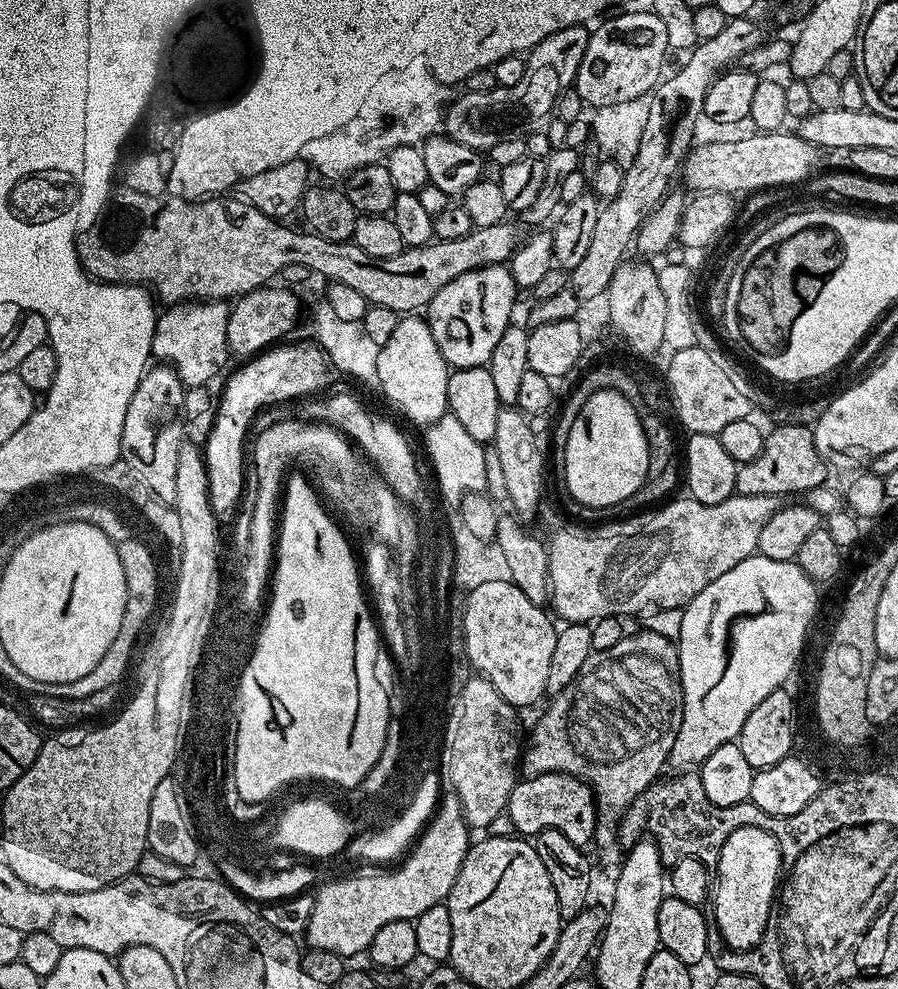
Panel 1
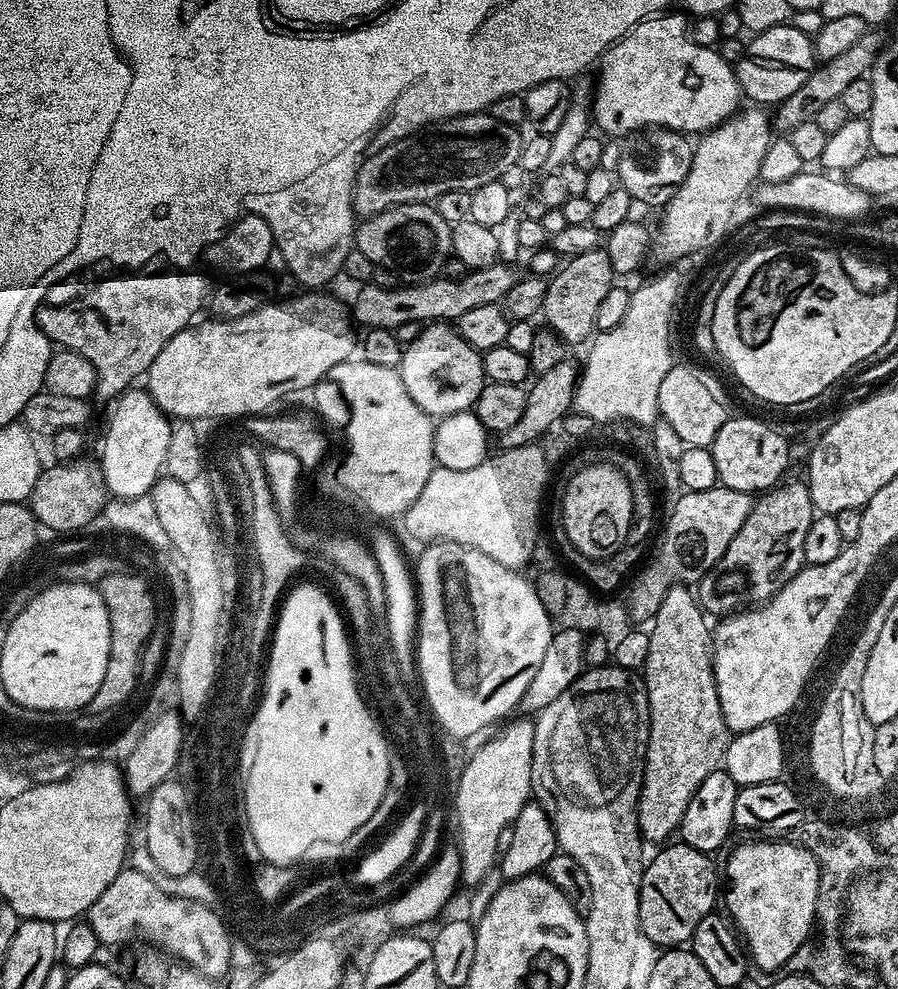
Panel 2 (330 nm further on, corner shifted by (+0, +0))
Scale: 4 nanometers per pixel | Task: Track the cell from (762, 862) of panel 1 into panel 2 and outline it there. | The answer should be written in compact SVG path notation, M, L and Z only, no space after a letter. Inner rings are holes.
M791 841L750 842L738 847L726 864L728 888L726 906L729 917L743 938L747 953L764 972L772 972L787 965L802 945L807 943L816 917L816 900L820 885L820 863L809 851Z

